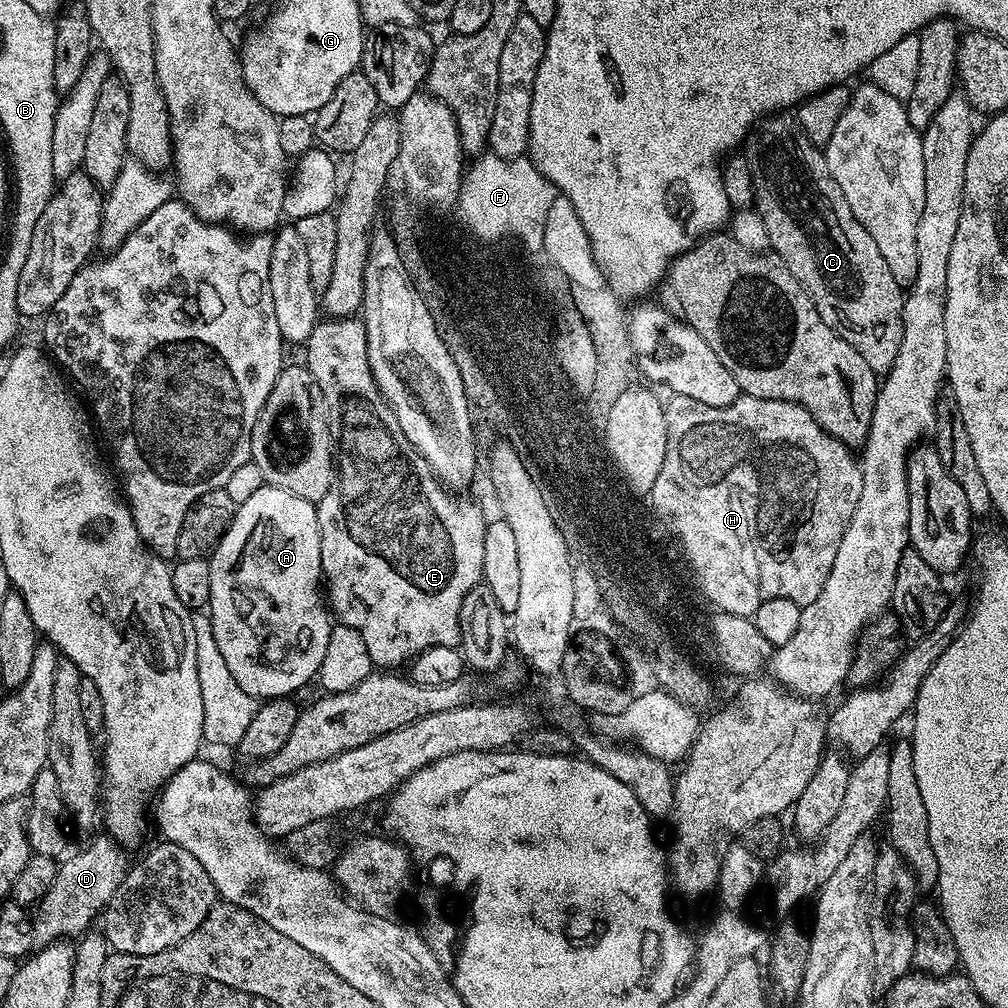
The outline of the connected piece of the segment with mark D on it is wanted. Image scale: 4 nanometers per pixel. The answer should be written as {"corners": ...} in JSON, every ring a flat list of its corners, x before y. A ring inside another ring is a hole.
{"corners":[[101,834,100,837,97,838,97,840,92,840,89,842,88,845,85,846,84,849,81,850,81,852,76,852,73,854,73,856,68,856,65,858,64,861,60,864,60,869,56,872,56,877,52,880,52,885,48,888,48,893,45,894,44,897,40,900,40,905,37,906,37,908,34,908,34,915,32,918,32,921,34,922,34,938,36,939,37,945,43,946,46,944,55,944,57,942,63,941,65,938,72,938,68,936,76,936,79,934,79,932,84,932,87,930,88,927,92,924,92,919,99,917,101,913,107,909,108,904,112,900,112,895,116,893,118,890,118,886,122,886,122,882,125,878,128,876,128,869,130,867,130,859,128,860,128,856,126,853,123,852,122,849,119,848,117,841,113,839,113,837,107,835,107,834]]}

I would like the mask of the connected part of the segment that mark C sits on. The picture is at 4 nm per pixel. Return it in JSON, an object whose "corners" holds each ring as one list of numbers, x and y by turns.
{"corners":[[773,114,748,133,748,139,742,145,742,155,748,160,753,175,754,211,766,226,771,251,782,258,790,274,794,274,797,282,808,291,818,314,822,314,822,322,850,342,850,346,866,358,866,366,870,366,872,372,888,373,902,346,902,310,906,292,894,274,890,274,890,266,886,266,886,258,882,258,866,226,854,218,854,210,850,210,842,186,834,182,834,174,830,174,823,151,806,138,795,115]]}

